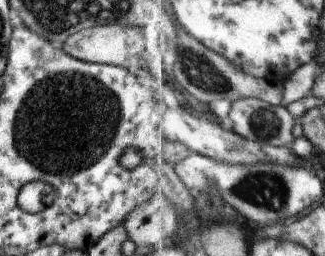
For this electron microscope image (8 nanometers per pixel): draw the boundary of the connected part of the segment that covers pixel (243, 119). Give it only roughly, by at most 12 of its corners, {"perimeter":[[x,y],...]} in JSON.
{"perimeter":[[239,99],[229,117],[252,141],[292,147],[295,117],[283,105]]}

